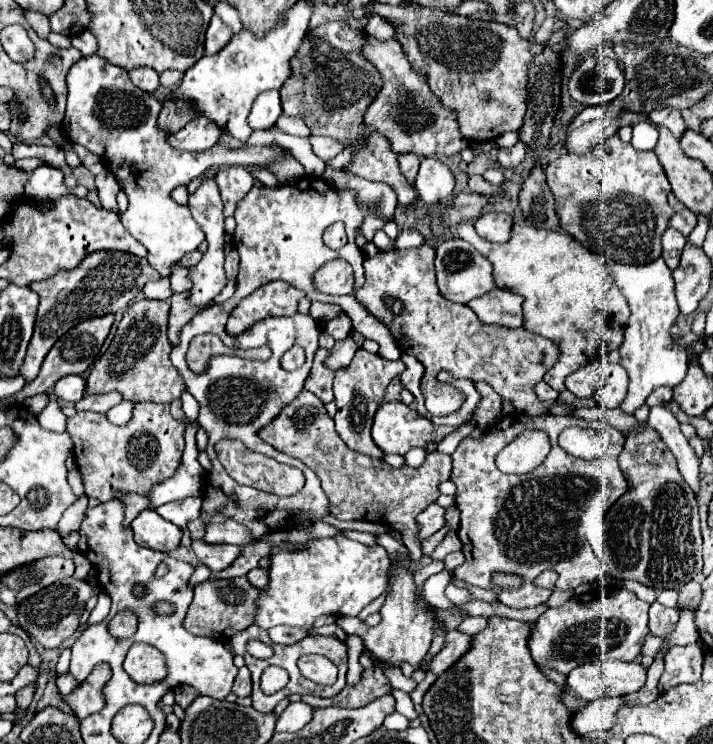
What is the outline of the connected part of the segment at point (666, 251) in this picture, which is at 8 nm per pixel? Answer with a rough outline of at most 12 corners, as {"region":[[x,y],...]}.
{"region":[[668,228],[662,236],[662,258],[678,266],[686,236]]}

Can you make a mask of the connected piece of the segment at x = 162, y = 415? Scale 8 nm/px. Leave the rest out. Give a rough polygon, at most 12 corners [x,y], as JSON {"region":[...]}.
{"region":[[170,404],[126,426],[76,412],[66,432],[86,496],[146,496],[182,460]]}

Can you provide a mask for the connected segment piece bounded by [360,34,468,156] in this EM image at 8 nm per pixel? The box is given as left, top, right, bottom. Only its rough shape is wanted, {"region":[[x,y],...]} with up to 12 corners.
{"region":[[364,34],[382,78],[364,112],[396,154],[468,148],[454,110],[412,70],[396,38]]}

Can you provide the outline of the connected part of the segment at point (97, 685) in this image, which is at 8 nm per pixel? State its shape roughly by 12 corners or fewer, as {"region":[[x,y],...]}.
{"region":[[106,662],[60,698],[82,720],[104,708],[102,688],[112,676]]}

